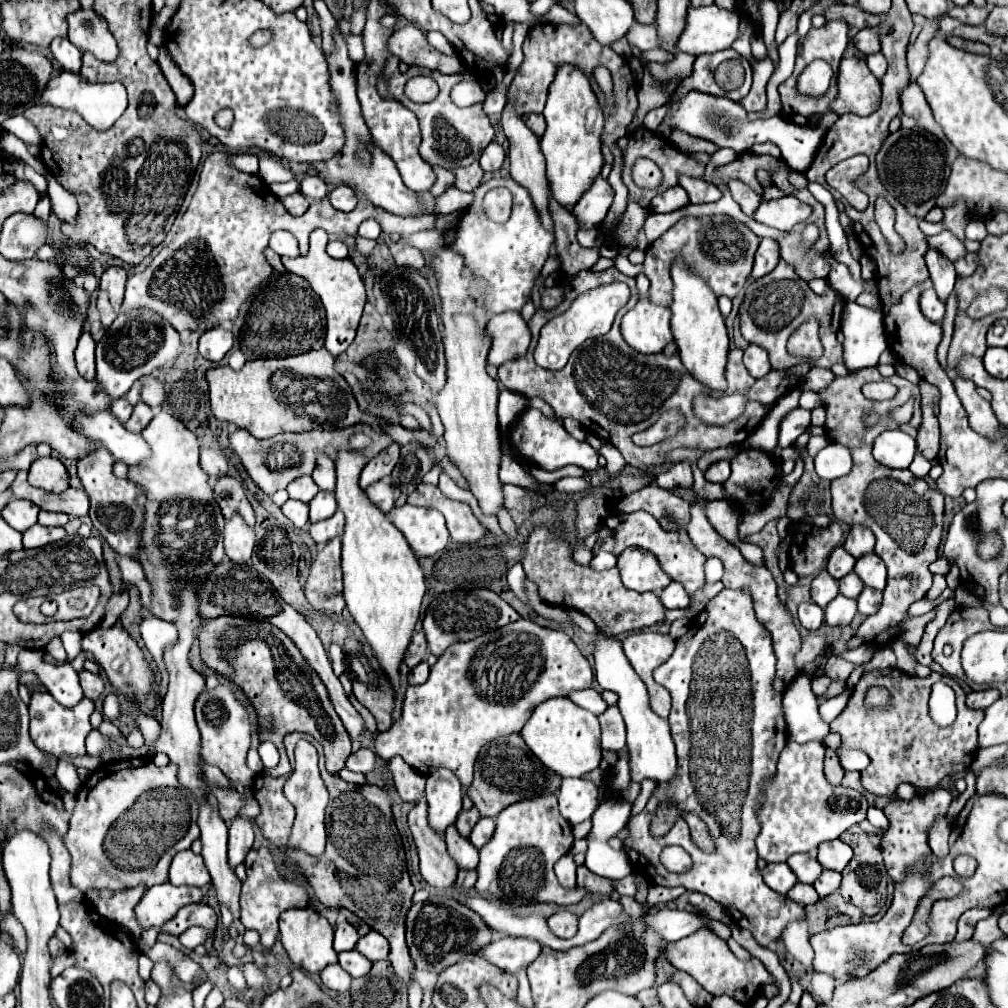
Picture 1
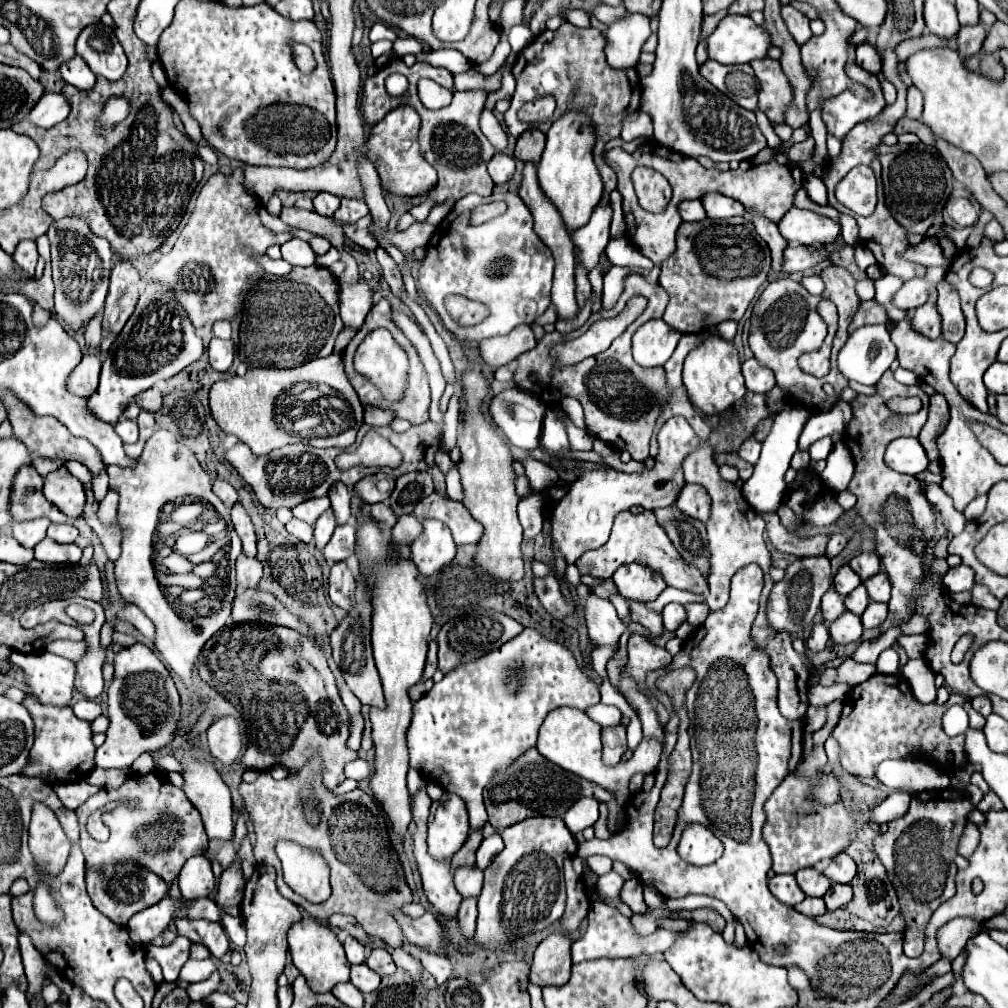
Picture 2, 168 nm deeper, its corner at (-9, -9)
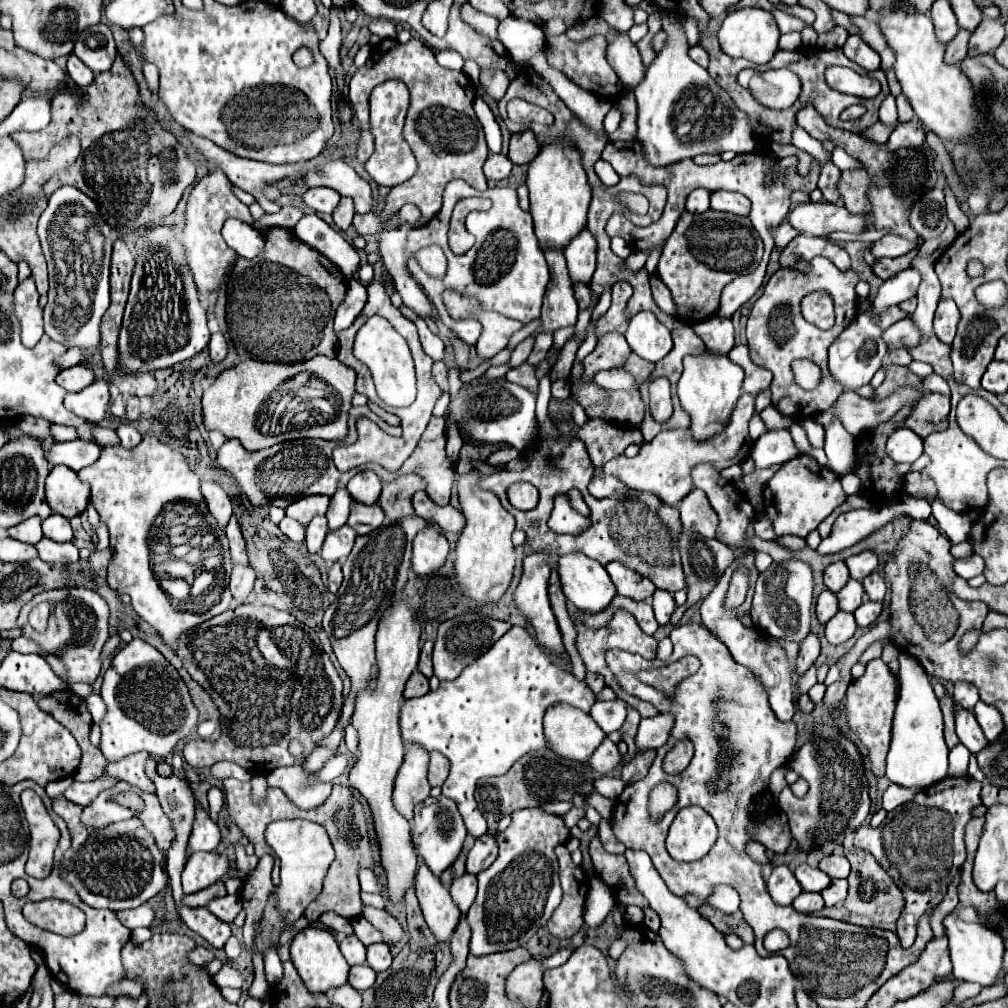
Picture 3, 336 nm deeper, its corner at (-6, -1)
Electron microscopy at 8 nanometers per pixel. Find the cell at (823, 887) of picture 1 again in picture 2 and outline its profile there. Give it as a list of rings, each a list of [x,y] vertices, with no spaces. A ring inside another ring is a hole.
[[[840,883],[832,885],[828,889],[828,893],[824,895],[824,903],[826,903],[828,911],[844,907],[846,903],[850,903],[850,899],[852,899],[852,887],[850,885],[840,885]]]

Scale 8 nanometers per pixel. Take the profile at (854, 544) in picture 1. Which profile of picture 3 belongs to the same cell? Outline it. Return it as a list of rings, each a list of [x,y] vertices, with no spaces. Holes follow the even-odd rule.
[[[863,551],[859,555],[851,555],[845,563],[847,563],[849,571],[851,571],[851,579],[857,579],[857,581],[871,575],[879,565],[877,555],[873,551]]]

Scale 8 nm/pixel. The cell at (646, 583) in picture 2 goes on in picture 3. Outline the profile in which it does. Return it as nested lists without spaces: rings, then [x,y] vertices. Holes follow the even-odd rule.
[[[611,561],[609,565],[605,565],[605,569],[607,569],[611,581],[615,583],[617,593],[623,597],[643,601],[643,599],[649,599],[655,591],[653,583],[647,577],[639,575],[637,571],[631,571],[621,561]]]

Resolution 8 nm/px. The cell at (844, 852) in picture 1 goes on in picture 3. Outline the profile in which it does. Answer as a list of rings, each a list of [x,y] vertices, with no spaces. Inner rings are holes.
[[[829,855],[819,863],[819,869],[825,871],[829,877],[847,877],[849,875],[849,861],[845,855]]]

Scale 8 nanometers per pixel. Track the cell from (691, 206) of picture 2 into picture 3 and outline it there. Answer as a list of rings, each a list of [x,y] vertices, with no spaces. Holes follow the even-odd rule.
[[[695,189],[693,193],[689,193],[687,197],[687,211],[689,213],[703,213],[709,209],[709,191],[705,189]]]

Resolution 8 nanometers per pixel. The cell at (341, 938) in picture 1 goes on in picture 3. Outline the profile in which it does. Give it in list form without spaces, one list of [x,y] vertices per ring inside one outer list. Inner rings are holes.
[[[349,935],[345,937],[341,943],[341,953],[343,957],[347,959],[349,965],[359,965],[359,963],[365,963],[365,945],[355,937],[355,935]]]

